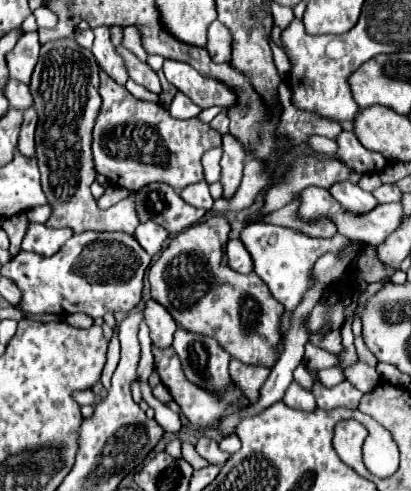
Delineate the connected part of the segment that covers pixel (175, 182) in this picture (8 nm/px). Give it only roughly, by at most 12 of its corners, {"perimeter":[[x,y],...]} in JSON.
{"perimeter":[[100,72],[94,168],[140,190],[204,178],[222,134]]}

